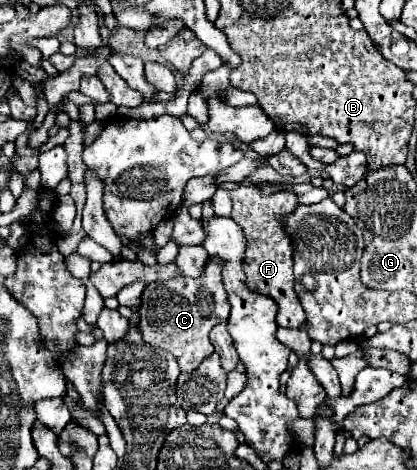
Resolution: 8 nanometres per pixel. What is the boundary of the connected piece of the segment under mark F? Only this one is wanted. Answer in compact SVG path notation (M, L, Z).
M255 184L239 186L231 190L233 200L233 212L231 218L243 228L243 234L247 238L247 250L243 258L243 272L245 272L245 286L253 292L271 296L277 306L277 324L285 328L301 328L305 324L305 310L301 308L301 302L295 292L295 276L293 276L293 246L291 238L281 226L279 218L285 218L289 210L297 208L297 194L291 190L279 190L277 194L261 194L261 190Z

